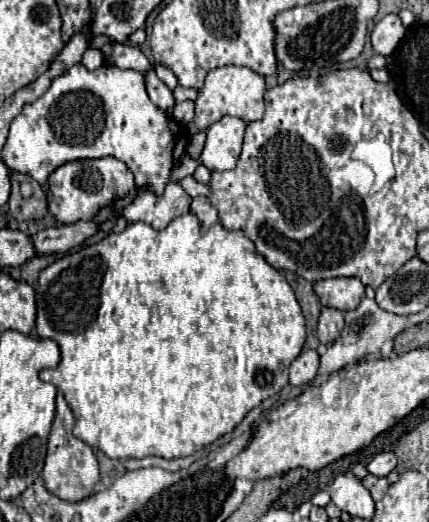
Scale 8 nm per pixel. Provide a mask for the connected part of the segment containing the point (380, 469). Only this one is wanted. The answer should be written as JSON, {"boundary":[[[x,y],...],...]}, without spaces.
{"boundary":[[[381,452],[377,454],[369,464],[367,464],[367,470],[373,474],[373,476],[387,476],[389,472],[393,472],[397,466],[397,458],[393,452]]]}

